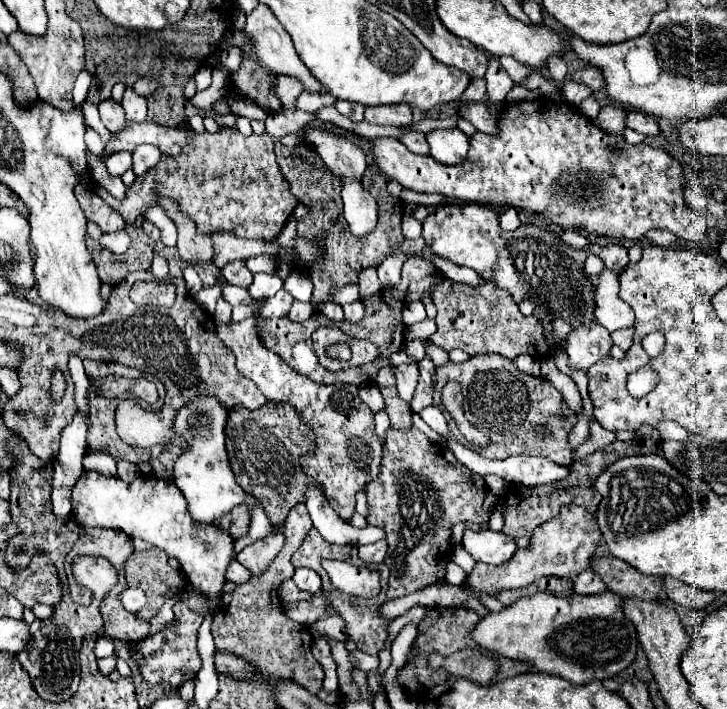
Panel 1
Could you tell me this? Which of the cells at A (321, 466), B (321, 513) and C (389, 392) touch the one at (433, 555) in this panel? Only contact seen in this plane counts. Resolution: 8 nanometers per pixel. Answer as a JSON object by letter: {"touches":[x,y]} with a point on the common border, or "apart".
{"A":{"touches":[380,464]},"B":{"touches":[381,527]},"C":{"touches":[399,427]}}

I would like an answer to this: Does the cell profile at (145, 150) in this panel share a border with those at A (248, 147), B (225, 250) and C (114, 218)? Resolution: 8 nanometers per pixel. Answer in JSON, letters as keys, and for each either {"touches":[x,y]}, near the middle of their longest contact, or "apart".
{"A":{"touches":[151,168]},"B":"apart","C":"apart"}

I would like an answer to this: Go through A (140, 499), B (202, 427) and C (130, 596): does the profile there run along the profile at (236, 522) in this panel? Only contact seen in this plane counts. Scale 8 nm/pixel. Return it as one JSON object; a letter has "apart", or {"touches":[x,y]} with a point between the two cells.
{"A":{"touches":[226,532]},"B":{"touches":[223,516]},"C":"apart"}

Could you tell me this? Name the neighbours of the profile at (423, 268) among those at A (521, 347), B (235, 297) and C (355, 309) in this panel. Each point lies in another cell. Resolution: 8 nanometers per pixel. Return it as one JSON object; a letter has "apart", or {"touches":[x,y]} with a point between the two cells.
{"A":{"touches":[434,282]},"B":"apart","C":"apart"}

